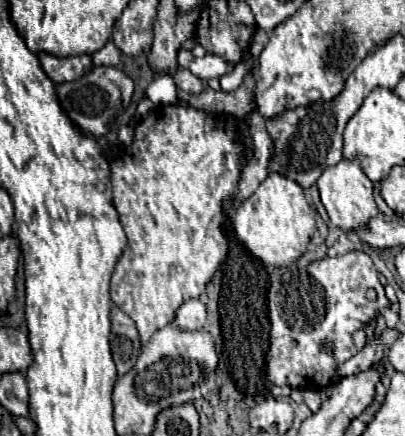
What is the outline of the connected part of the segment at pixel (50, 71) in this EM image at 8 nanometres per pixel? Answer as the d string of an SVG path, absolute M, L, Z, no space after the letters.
M39 54L39 62L41 62L45 74L55 84L79 80L83 74L91 72L91 68L93 68L93 60L91 60L89 54L85 54L85 56L69 56L69 58Z

